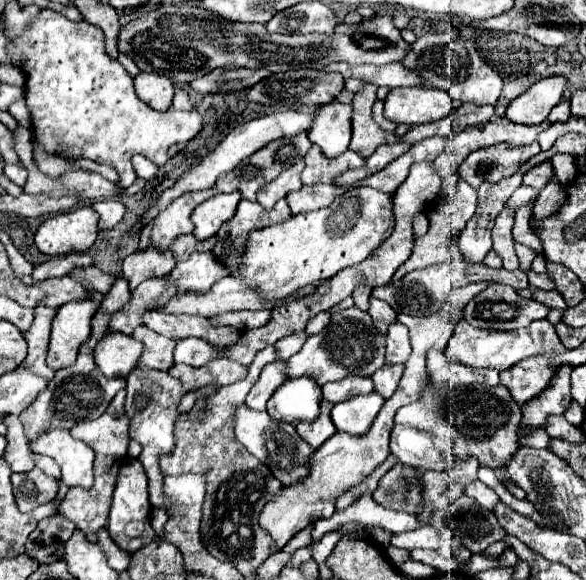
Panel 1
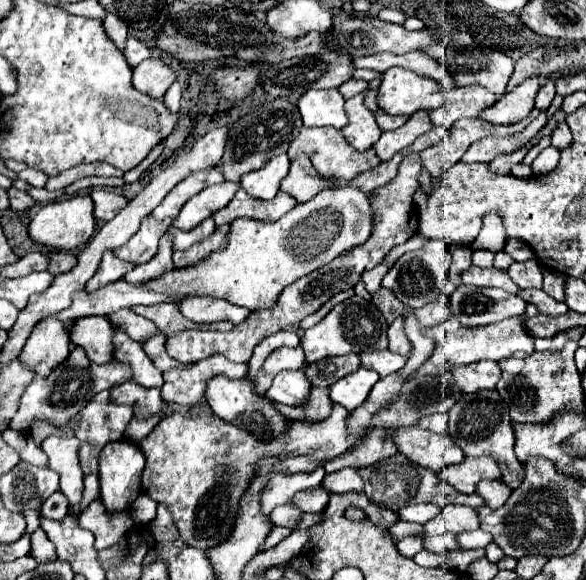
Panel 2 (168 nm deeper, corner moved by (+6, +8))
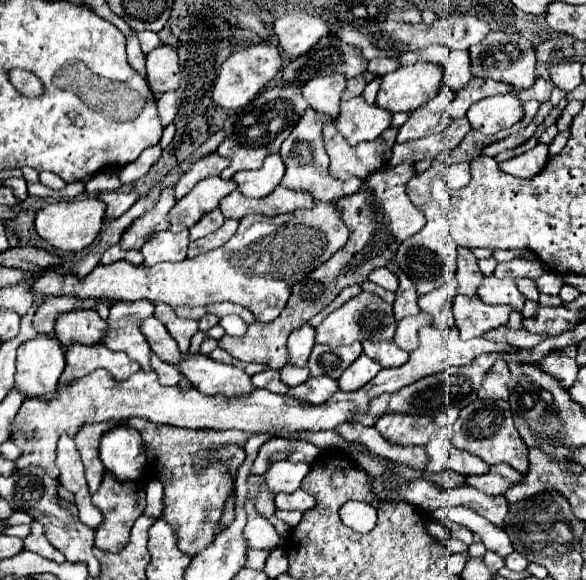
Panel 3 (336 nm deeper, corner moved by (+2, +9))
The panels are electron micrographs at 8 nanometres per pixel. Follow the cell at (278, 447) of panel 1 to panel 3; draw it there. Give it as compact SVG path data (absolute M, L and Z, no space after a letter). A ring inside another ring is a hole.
M187 352L177 368L203 394L239 396L241 392L253 390L251 376L247 376L241 368L231 364L219 364L201 352Z

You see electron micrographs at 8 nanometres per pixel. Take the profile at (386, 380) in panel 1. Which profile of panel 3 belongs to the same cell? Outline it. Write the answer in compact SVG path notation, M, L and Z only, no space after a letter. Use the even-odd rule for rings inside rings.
M385 340L385 342L363 342L363 352L373 358L375 362L379 362L383 368L395 368L395 366L403 366L409 358L409 354L405 350L401 350L393 340Z

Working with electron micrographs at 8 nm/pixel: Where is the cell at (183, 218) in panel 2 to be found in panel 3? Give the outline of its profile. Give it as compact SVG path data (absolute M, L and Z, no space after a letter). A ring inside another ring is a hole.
M219 176L201 180L185 198L177 200L173 210L169 212L169 230L181 232L183 228L191 228L207 212L217 208L219 202L235 188L237 184L233 180L223 180Z

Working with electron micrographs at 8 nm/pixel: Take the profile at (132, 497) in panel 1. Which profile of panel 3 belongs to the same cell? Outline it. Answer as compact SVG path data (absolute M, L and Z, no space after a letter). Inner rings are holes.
M115 426L103 434L99 444L99 458L107 472L117 480L137 480L145 468L145 448L141 434L131 426Z

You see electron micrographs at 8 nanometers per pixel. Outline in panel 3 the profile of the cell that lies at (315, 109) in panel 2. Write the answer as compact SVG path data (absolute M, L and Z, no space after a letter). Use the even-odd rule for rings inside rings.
M331 74L331 76L317 76L305 82L303 96L311 108L317 112L325 112L329 116L339 116L339 102L341 92L345 90L345 76Z

